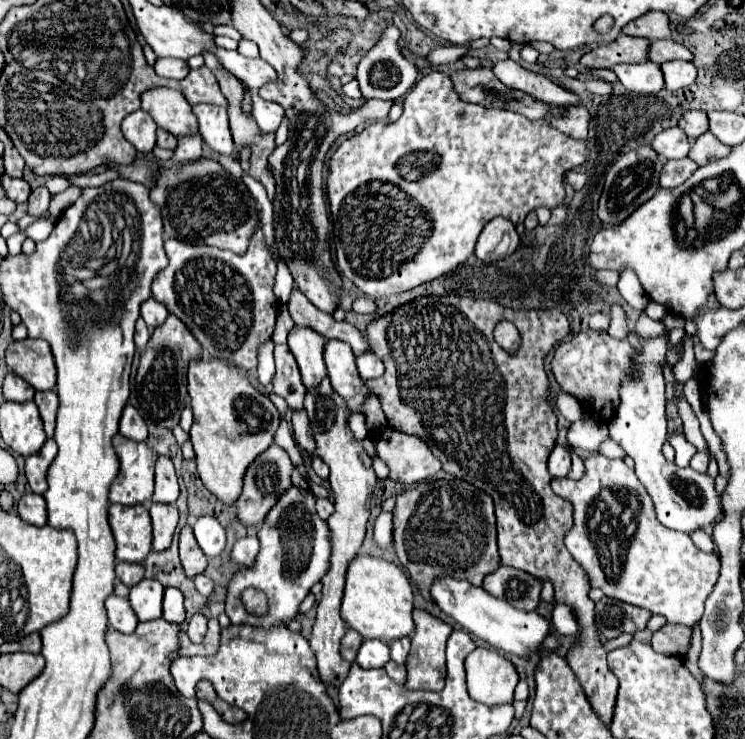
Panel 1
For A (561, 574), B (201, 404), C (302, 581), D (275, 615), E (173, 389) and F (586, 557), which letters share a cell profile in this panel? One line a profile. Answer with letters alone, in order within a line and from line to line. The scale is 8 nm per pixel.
A
B
C D
E
F

